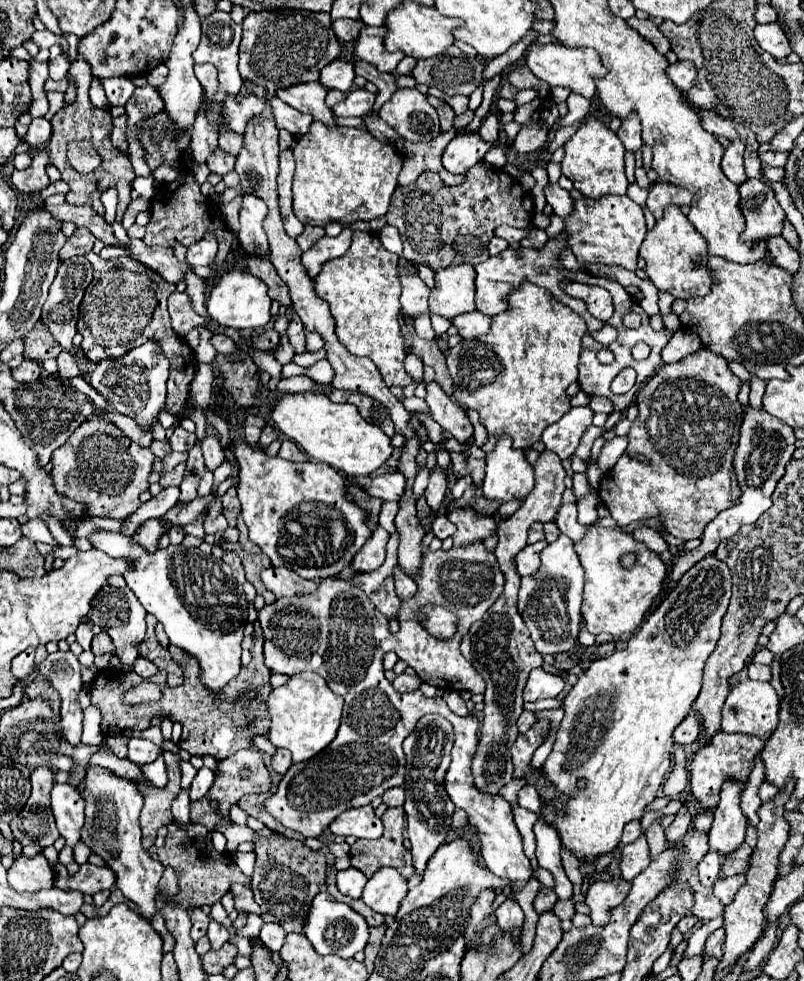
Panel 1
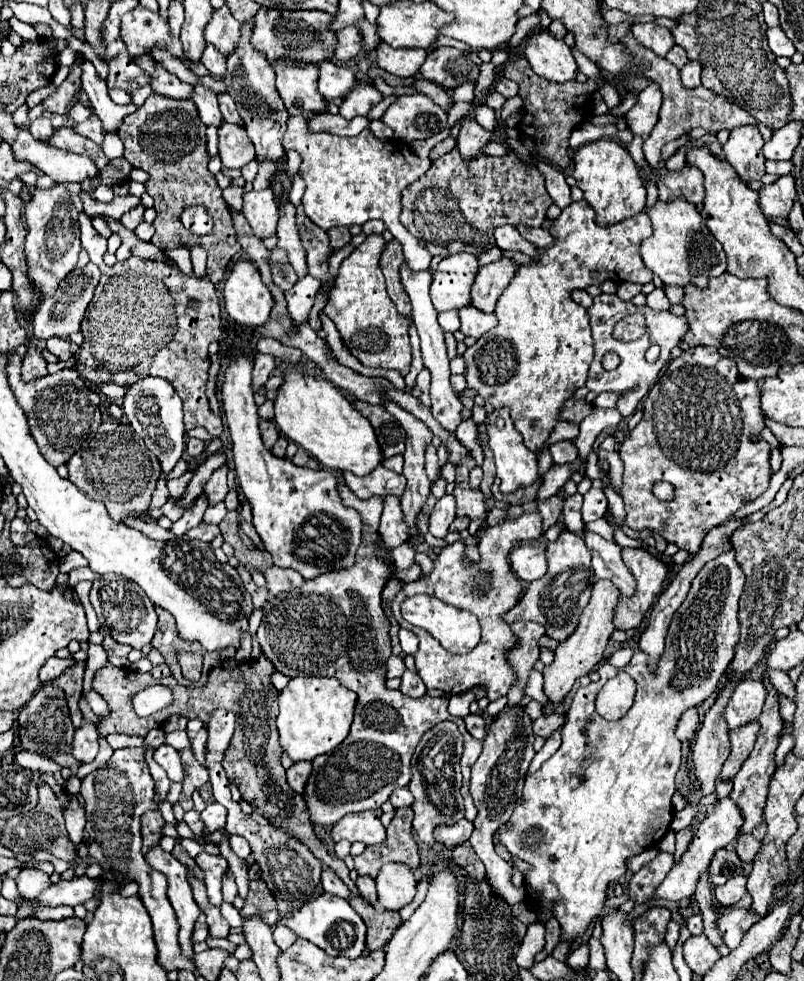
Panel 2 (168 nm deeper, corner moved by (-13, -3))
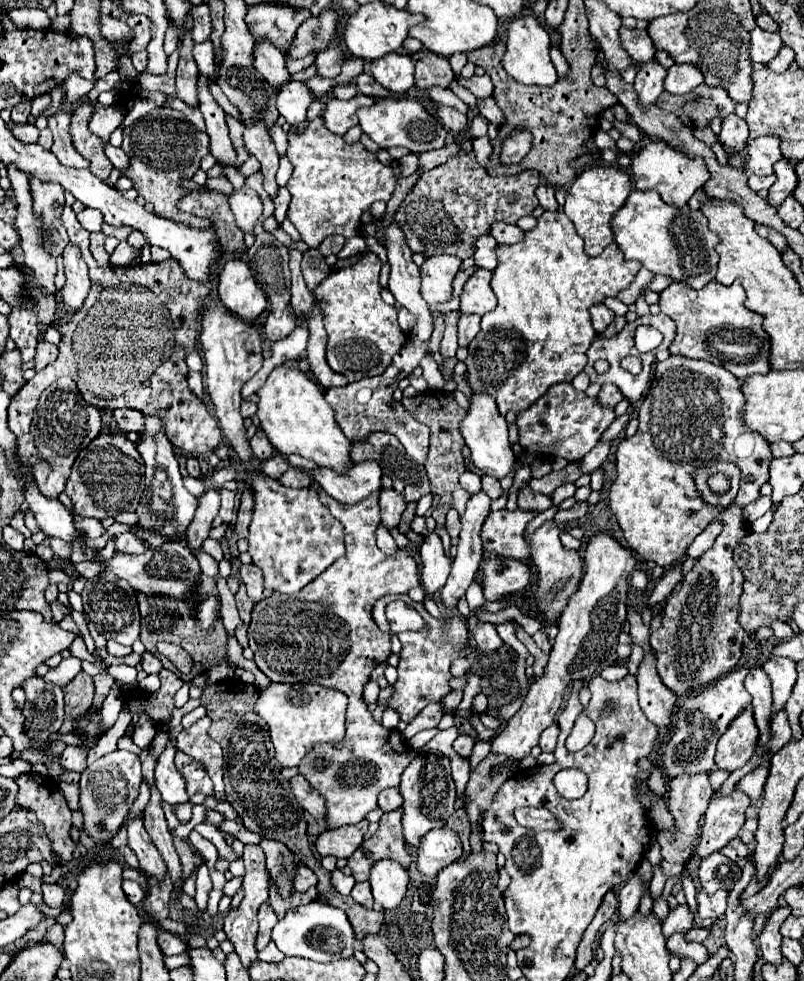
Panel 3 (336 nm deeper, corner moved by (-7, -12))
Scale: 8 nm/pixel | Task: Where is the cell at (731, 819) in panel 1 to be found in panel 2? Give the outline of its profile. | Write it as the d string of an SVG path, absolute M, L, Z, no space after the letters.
M767 676L763 678L767 690L769 690L769 698L765 702L765 714L761 714L761 734L755 742L755 748L751 752L751 756L745 760L745 764L741 766L741 770L737 772L737 776L733 778L733 790L731 790L731 798L737 804L737 808L741 810L743 816L743 826L739 828L739 834L751 834L751 830L755 826L759 826L763 822L763 808L765 808L765 800L767 800L767 790L769 790L769 782L773 778L775 772L775 748L779 744L779 732L783 728L783 720L779 716L779 702L777 702L777 690L771 686L771 682L767 680Z

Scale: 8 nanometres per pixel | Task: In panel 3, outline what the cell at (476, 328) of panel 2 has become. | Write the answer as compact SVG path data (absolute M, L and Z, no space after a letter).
M461 315L457 329L459 329L459 345L467 347L471 343L471 339L479 333L479 315Z

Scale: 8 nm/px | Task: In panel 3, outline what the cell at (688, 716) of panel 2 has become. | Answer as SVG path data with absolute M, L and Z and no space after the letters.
M641 661L637 685L639 685L639 707L643 709L645 717L657 727L669 727L671 709L675 707L677 697L659 679L655 663L647 665L647 661Z

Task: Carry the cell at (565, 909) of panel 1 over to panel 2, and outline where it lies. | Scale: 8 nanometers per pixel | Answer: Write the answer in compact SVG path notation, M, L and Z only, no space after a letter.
M551 918L549 922L545 922L545 926L547 926L547 934L545 934L547 944L545 944L545 950L547 950L547 954L551 954L553 948L557 946L557 942L559 942L563 930L561 930L561 926L559 926L559 922L555 918Z

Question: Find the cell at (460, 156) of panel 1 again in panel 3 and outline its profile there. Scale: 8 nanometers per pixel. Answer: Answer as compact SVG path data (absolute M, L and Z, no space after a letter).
M437 105L437 117L443 121L443 125L455 133L461 133L467 129L467 115L459 113L455 107Z

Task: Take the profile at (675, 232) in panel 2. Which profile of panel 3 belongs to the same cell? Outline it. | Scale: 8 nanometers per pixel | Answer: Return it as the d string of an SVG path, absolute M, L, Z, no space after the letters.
M633 189L631 195L627 197L625 205L613 215L611 229L613 229L615 243L623 251L625 259L637 259L637 261L641 261L643 267L647 267L653 273L667 275L673 281L683 281L693 289L707 285L717 273L717 253L715 253L717 235L707 227L707 217L699 209L691 211L689 205L679 209L675 205L667 205L655 191Z

